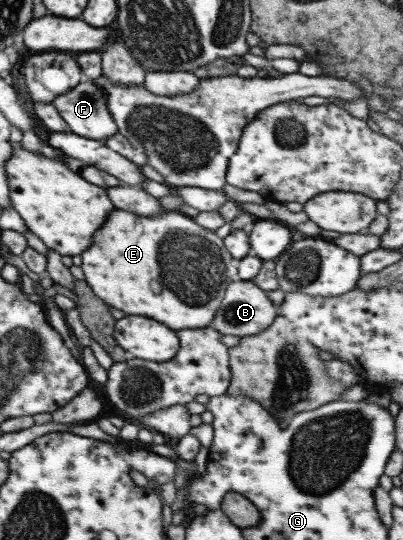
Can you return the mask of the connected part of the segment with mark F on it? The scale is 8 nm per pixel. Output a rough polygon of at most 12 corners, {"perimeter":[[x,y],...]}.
{"perimeter":[[82,79],[50,103],[69,132],[117,133],[103,90]]}

